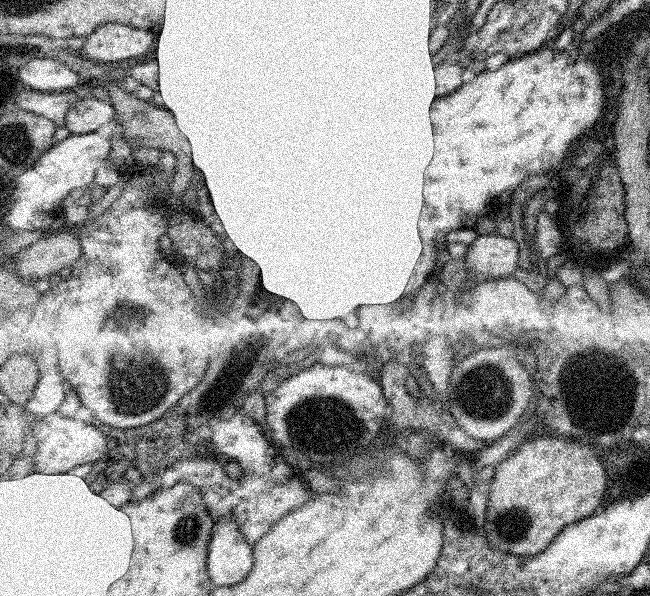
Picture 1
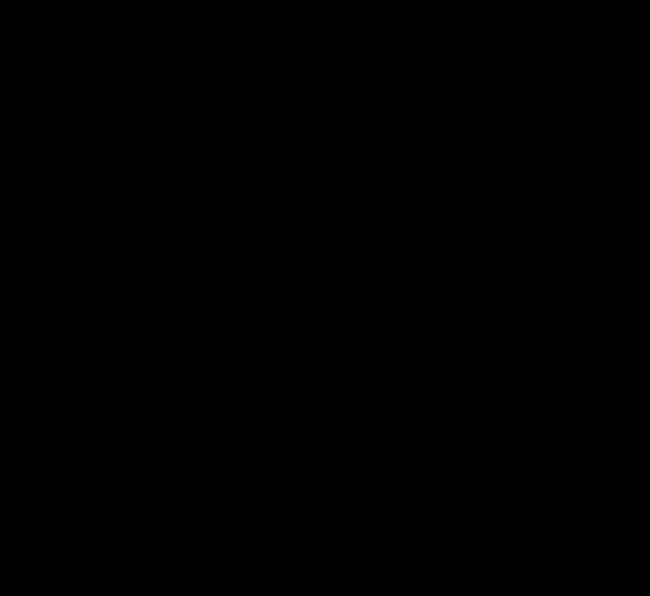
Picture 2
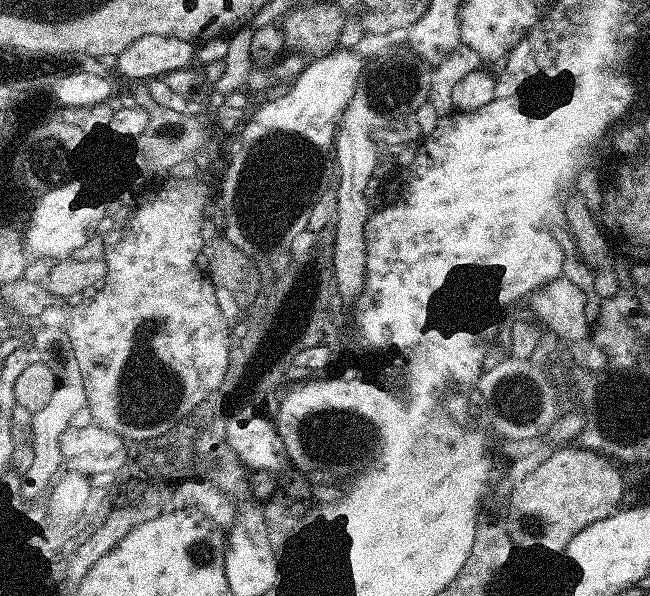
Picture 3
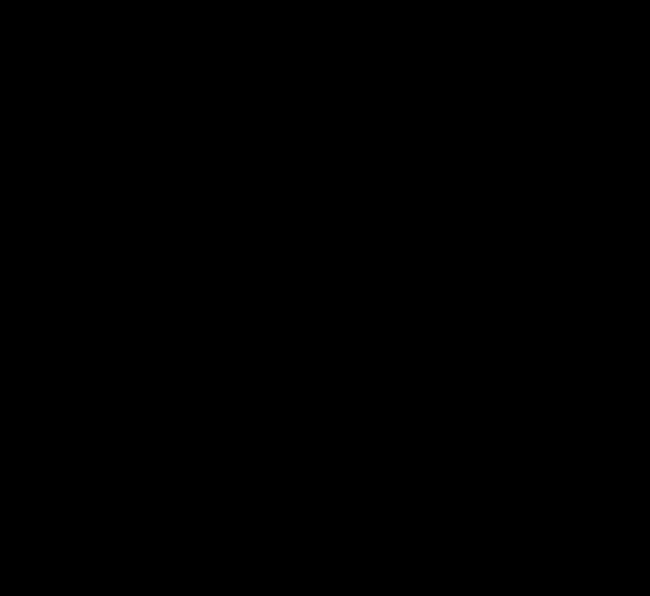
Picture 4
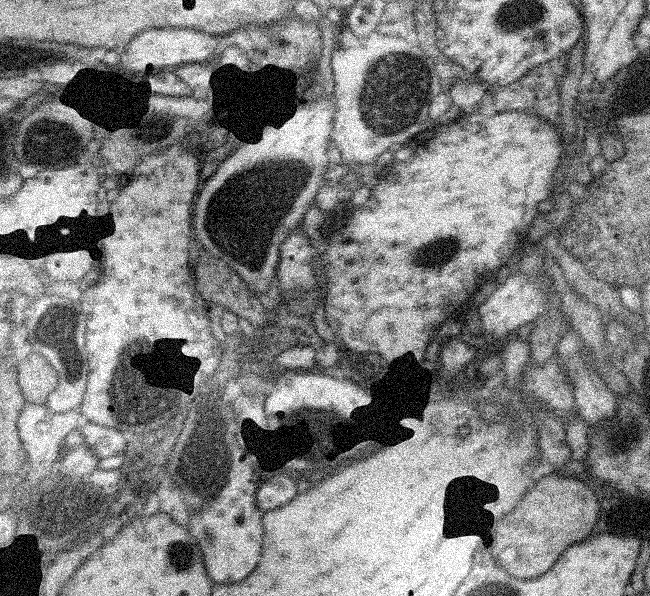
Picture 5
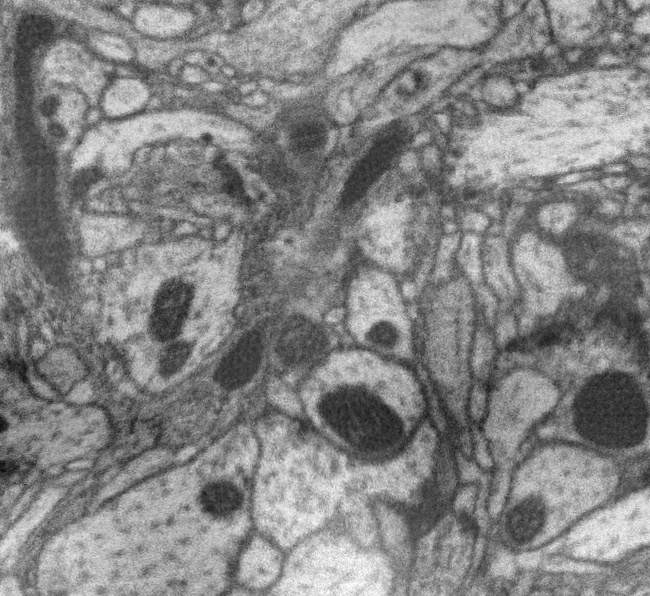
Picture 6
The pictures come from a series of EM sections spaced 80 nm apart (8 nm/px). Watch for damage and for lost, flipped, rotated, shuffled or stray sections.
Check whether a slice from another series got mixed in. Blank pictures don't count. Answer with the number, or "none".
none

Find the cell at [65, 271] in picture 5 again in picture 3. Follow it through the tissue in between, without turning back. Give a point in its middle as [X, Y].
[69, 278]

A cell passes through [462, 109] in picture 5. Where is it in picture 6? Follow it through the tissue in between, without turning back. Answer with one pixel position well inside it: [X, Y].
[500, 93]

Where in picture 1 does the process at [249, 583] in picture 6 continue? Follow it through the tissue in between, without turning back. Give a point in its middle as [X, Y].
[231, 557]

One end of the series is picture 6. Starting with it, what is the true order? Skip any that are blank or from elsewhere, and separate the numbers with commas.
6, 1, 3, 5

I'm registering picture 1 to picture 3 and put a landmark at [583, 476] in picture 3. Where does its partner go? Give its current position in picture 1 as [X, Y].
[562, 472]

